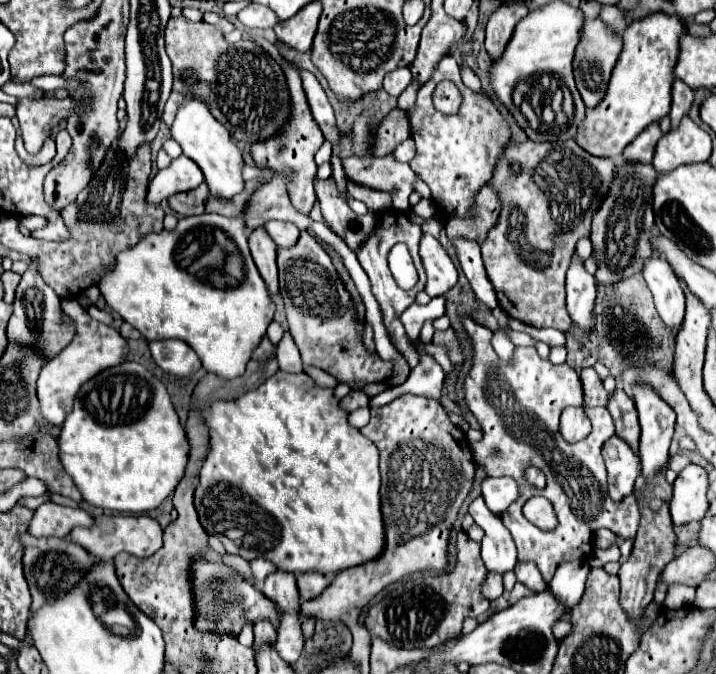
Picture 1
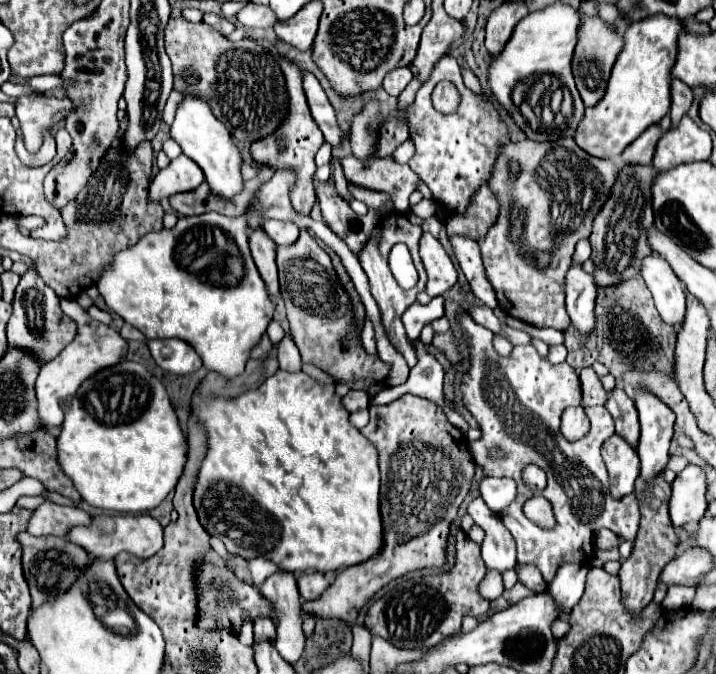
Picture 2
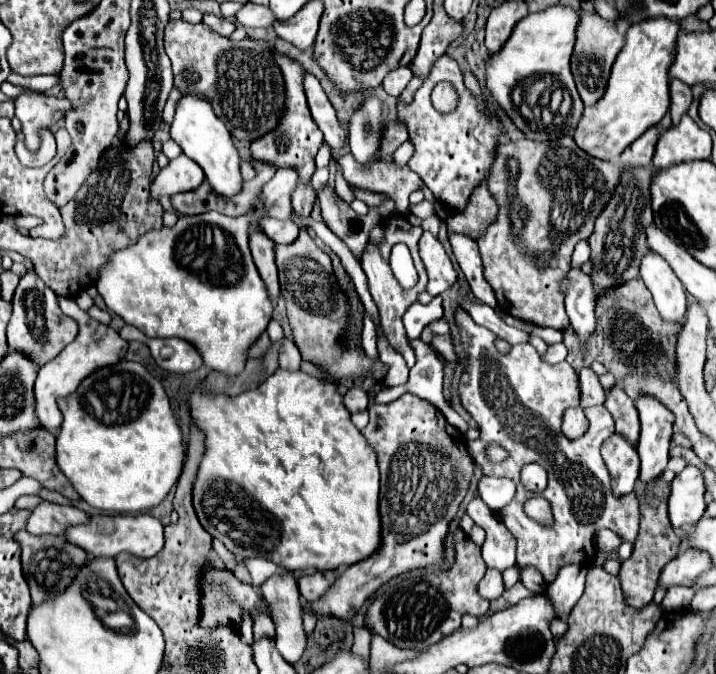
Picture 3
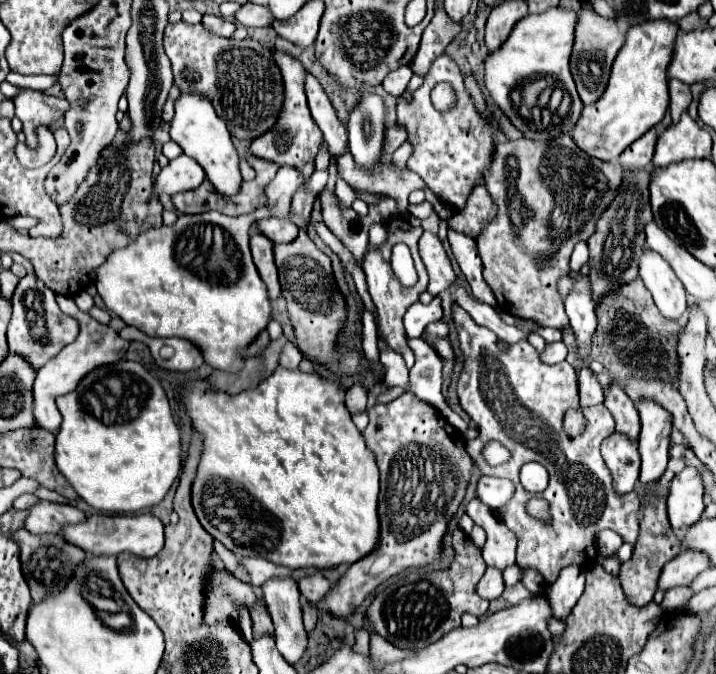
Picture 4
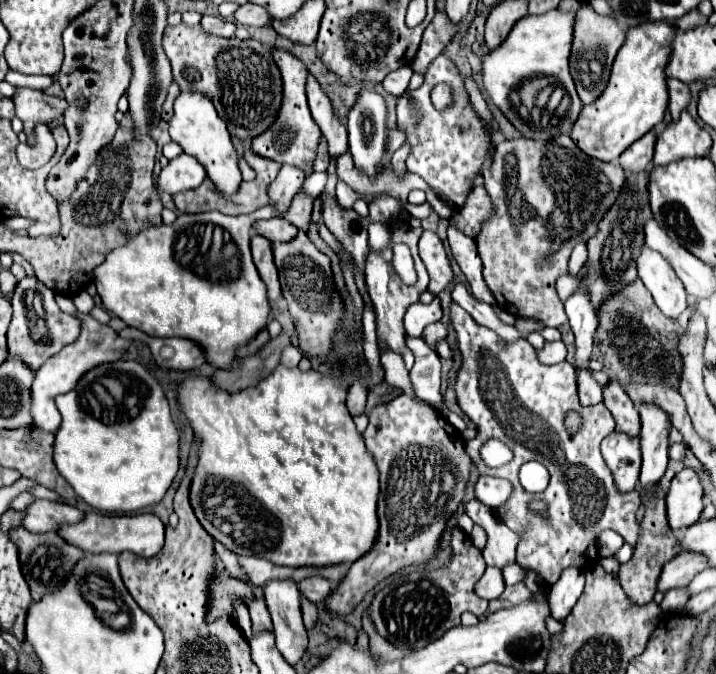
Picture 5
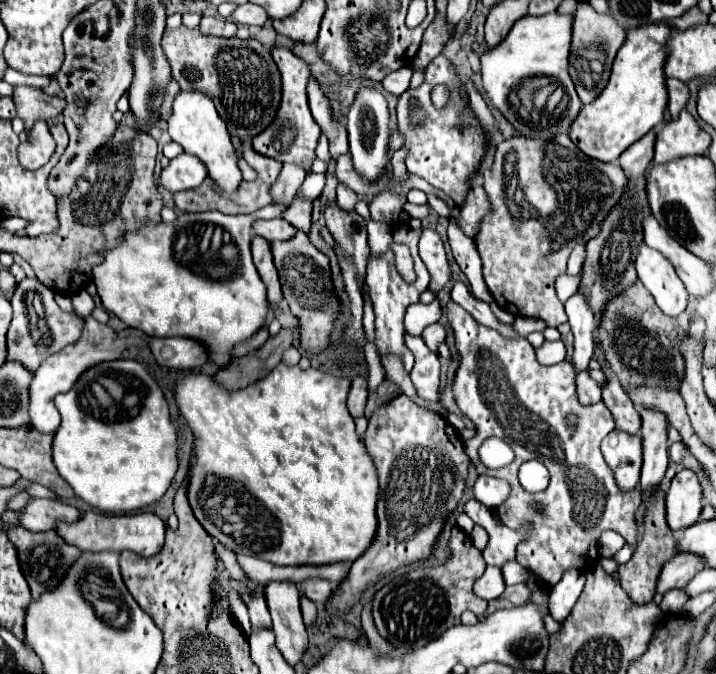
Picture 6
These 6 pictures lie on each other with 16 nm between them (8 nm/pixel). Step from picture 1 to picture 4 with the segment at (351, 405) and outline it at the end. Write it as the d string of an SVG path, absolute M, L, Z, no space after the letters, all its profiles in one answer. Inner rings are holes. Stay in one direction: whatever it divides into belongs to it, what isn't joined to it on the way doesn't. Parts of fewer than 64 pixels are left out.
M354 382L348 388L348 392L346 392L344 404L346 404L346 408L348 408L350 414L358 414L358 412L364 412L366 410L366 400L368 400L366 388L360 382Z

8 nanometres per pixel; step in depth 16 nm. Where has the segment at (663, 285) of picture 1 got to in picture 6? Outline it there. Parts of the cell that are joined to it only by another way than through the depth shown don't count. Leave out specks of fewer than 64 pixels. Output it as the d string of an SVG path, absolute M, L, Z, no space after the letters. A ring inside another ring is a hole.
M642 244L638 248L636 272L666 316L678 318L686 310L688 292L682 280L676 276L672 264L660 252Z

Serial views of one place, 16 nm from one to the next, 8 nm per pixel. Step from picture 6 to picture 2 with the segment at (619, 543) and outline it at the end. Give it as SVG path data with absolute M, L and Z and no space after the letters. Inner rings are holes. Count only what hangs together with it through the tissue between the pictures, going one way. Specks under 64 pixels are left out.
M600 530L600 532L596 532L594 544L596 544L596 548L600 548L600 550L610 550L612 546L618 544L618 536L616 536L612 530Z

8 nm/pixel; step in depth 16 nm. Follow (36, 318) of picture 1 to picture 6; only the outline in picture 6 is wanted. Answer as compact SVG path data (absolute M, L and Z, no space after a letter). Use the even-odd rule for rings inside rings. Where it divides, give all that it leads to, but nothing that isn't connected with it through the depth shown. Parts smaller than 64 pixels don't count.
M24 278L18 282L16 290L14 290L14 296L12 296L12 308L14 308L14 316L12 316L12 322L10 322L10 328L8 328L8 360L18 360L22 362L28 370L36 370L48 356L60 352L62 348L66 348L68 344L74 344L80 334L82 334L82 320L76 316L76 314L68 314L64 310L60 310L60 306L56 304L54 300L54 292L48 290L40 280L36 278ZM36 294L40 296L40 302L42 302L42 308L44 312L42 314L36 314Z

